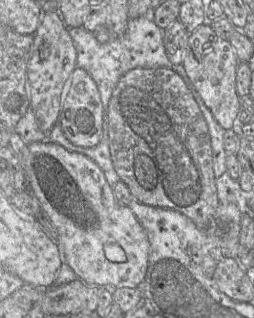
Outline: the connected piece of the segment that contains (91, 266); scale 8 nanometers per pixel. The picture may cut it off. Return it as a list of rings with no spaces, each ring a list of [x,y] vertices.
[[[32,142],[28,144],[28,151],[23,163],[27,187],[57,229],[64,248],[65,261],[78,279],[89,285],[138,287],[148,266],[149,240],[131,209],[118,203],[101,168],[86,155],[69,151],[52,142]]]

